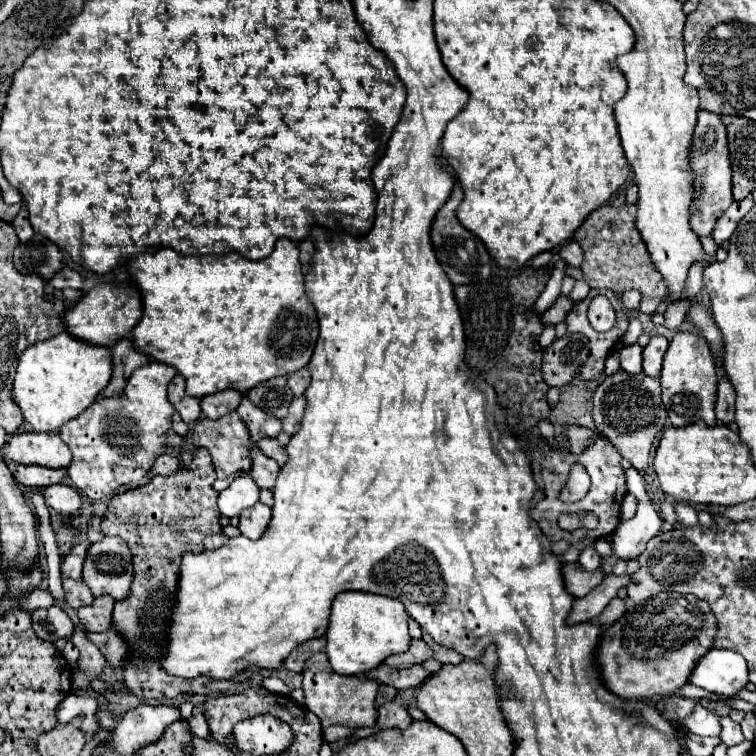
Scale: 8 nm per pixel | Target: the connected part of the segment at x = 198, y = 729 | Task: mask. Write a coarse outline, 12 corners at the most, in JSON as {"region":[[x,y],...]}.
{"region":[[202,713],[188,719],[194,737],[208,737],[208,723]]}

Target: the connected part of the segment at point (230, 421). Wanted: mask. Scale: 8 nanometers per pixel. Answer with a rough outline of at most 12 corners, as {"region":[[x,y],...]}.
{"region":[[238,413],[198,419],[176,451],[208,449],[218,479],[248,475],[252,439]]}

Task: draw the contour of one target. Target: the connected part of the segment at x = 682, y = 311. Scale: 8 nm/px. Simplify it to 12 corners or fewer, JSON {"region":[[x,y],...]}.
{"region":[[692,301],[670,303],[664,311],[664,325],[678,329]]}

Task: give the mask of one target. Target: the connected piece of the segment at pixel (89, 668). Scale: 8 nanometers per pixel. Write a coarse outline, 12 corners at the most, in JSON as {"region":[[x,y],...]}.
{"region":[[74,629],[70,641],[80,649],[72,685],[90,689],[104,673],[106,657]]}

